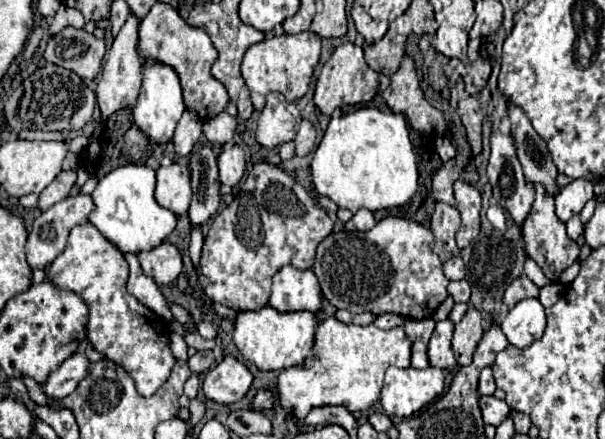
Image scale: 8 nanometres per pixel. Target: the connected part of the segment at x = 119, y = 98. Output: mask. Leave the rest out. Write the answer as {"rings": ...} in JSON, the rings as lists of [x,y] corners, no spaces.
{"rings":[[[130,16],[126,20],[126,24],[122,26],[120,34],[116,36],[116,40],[112,42],[112,48],[110,48],[110,54],[104,62],[104,68],[102,68],[102,78],[98,82],[98,88],[96,88],[96,100],[98,100],[98,106],[100,106],[100,122],[106,122],[114,112],[118,110],[124,110],[124,108],[134,108],[136,106],[136,98],[140,94],[140,82],[142,82],[142,74],[140,74],[140,66],[142,66],[142,60],[138,56],[138,50],[136,50],[136,42],[138,42],[138,20],[136,16]]]}

